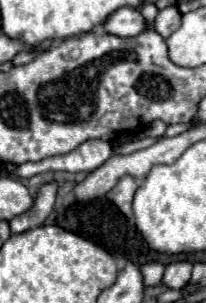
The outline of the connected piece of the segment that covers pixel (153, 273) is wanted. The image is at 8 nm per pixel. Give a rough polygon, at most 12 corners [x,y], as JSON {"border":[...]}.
{"border":[[144,265],[144,285],[160,285],[164,265]]}

